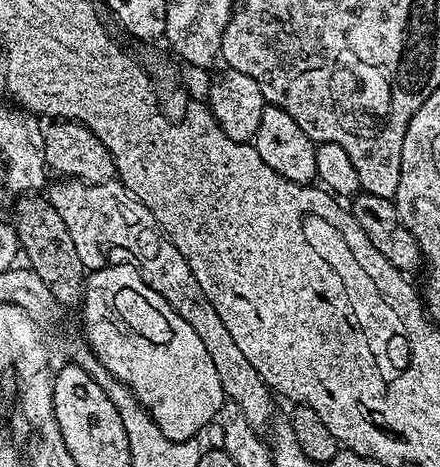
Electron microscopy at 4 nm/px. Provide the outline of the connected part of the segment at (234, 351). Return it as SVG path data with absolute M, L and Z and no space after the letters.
M69 178L55 181L54 185L49 185L48 199L56 214L64 218L64 226L68 226L68 234L72 234L83 268L93 270L109 268L112 264L127 264L139 272L142 281L156 290L156 294L160 294L160 298L164 298L164 302L168 302L168 306L172 306L172 310L176 310L176 314L200 334L200 342L204 342L204 350L208 350L208 358L212 358L212 366L216 366L216 374L220 374L220 386L226 392L226 399L236 402L236 406L244 410L244 418L248 418L254 429L265 429L272 420L269 387L262 381L262 376L256 374L252 362L244 358L220 314L216 314L216 306L212 306L208 294L200 290L200 282L192 274L184 254L180 254L173 240L164 235L149 208L117 179L105 180L103 184L85 184L83 180Z

